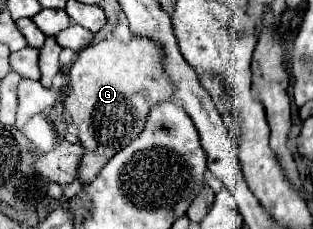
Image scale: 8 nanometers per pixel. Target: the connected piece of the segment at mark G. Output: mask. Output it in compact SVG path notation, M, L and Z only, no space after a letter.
M133 37L129 43L103 39L79 51L77 61L67 73L63 105L73 119L73 125L79 129L79 141L85 149L77 169L77 181L81 181L81 185L91 183L111 155L115 155L125 141L131 143L131 139L143 131L147 111L155 103L173 95L161 65L161 49L143 37Z

